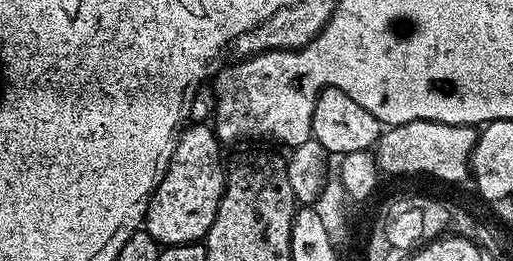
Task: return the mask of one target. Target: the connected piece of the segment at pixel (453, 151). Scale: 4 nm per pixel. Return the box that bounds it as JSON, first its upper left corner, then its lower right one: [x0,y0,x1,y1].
[375,120,478,184]

